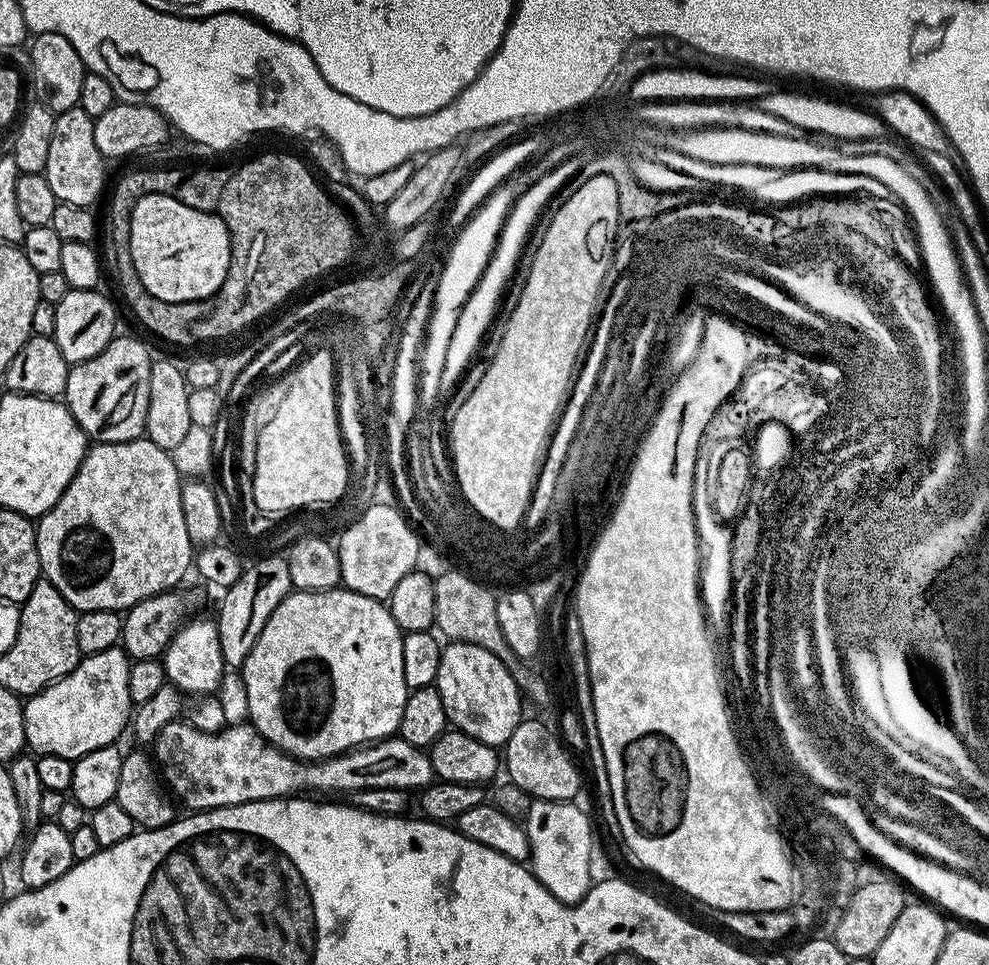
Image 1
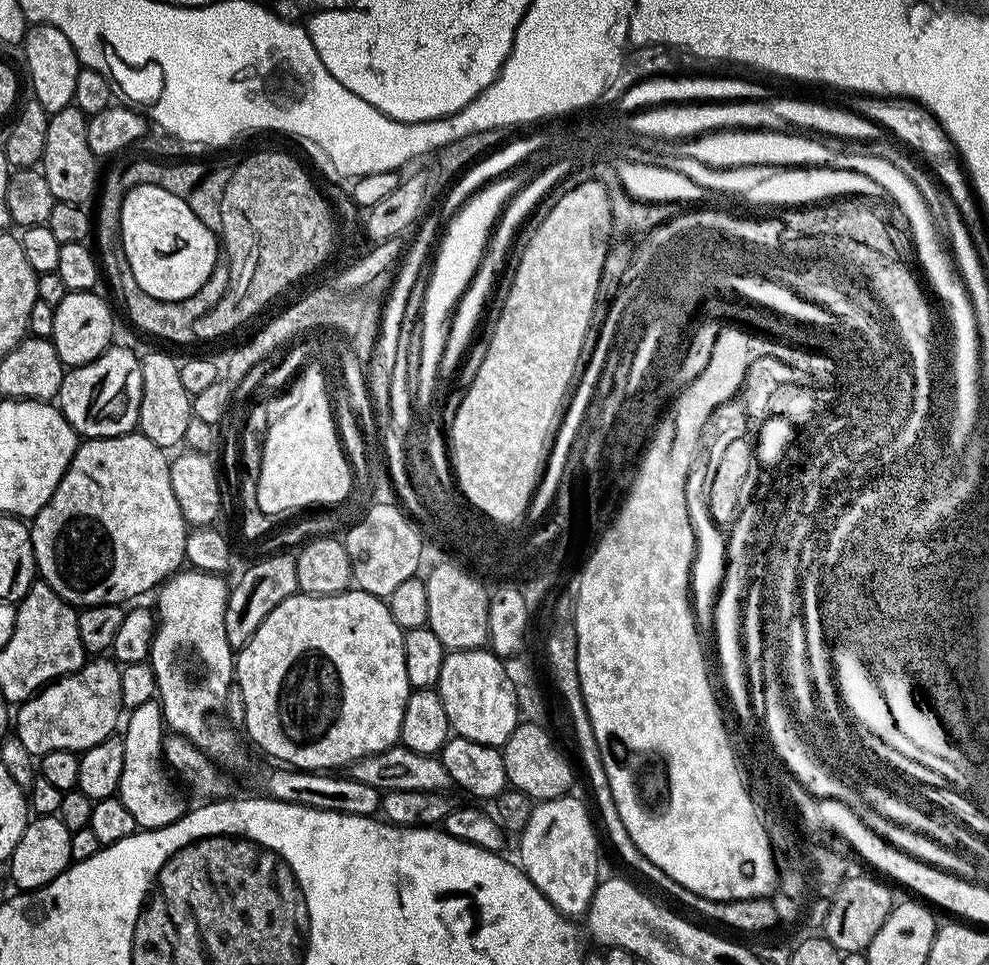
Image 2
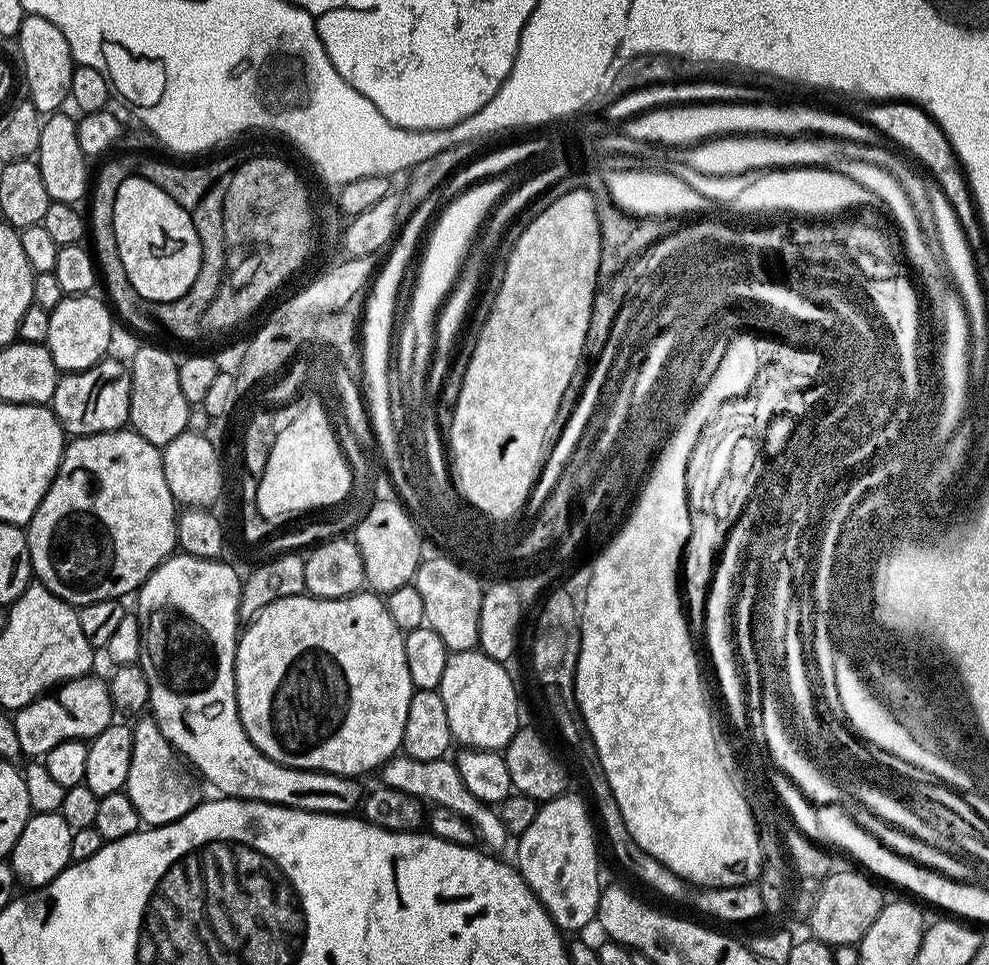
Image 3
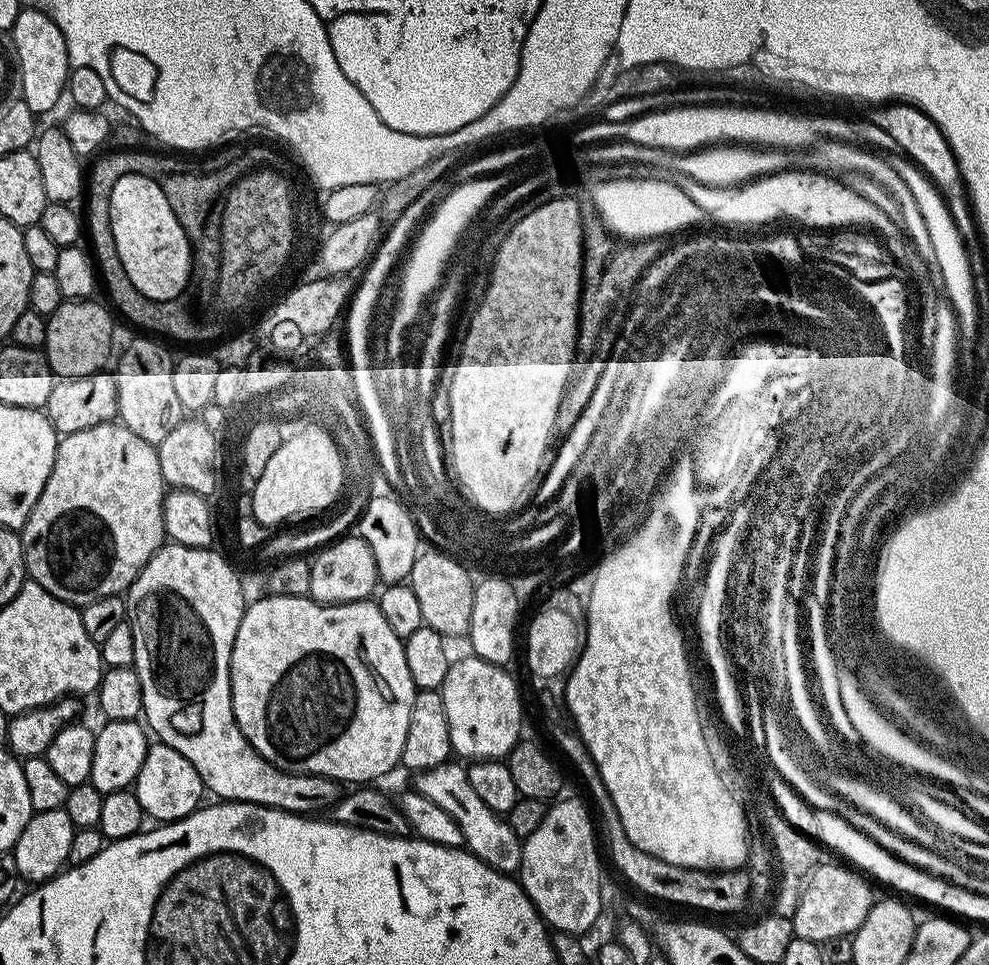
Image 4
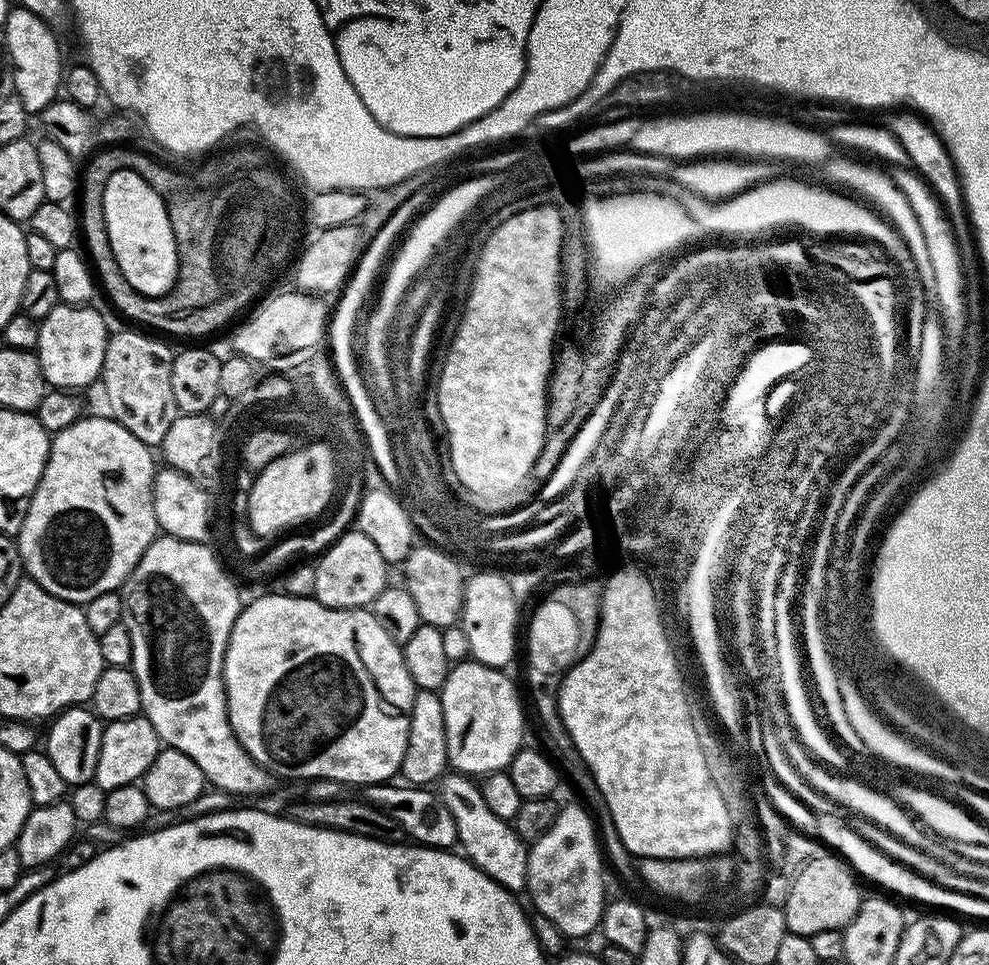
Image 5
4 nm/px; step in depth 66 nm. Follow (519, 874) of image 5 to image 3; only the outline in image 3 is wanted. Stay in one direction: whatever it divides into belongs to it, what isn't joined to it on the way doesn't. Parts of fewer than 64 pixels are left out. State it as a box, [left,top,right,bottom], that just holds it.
[378,754,510,854]

